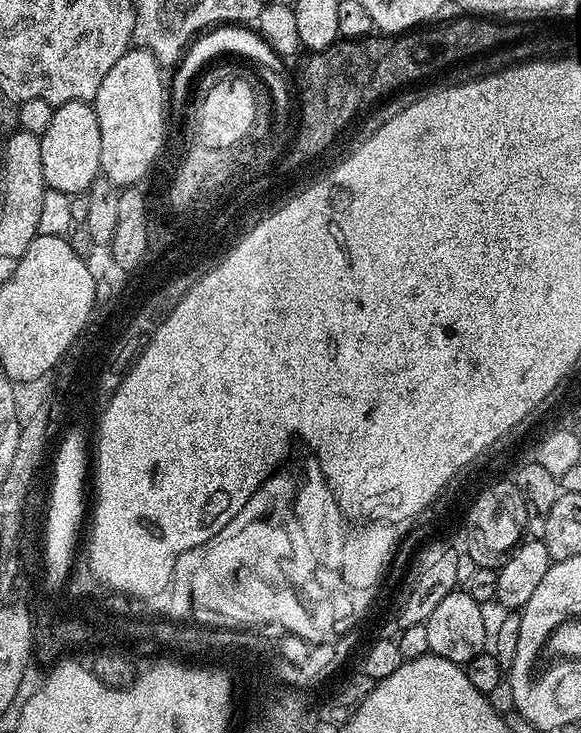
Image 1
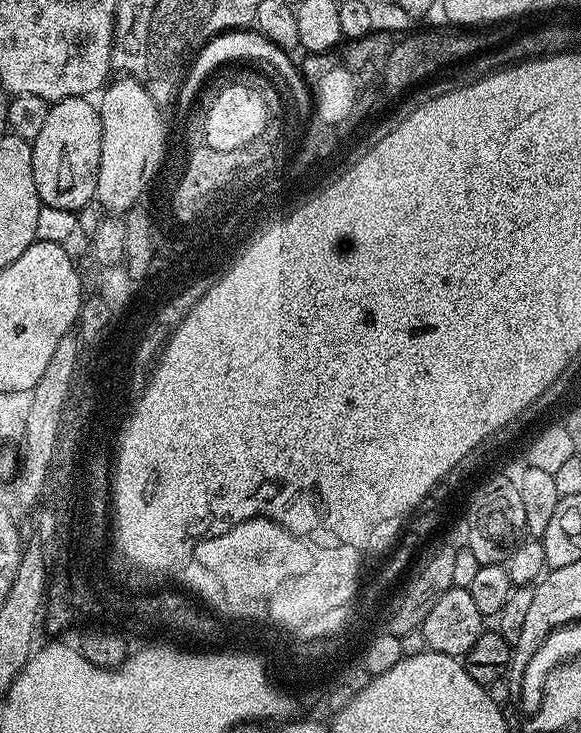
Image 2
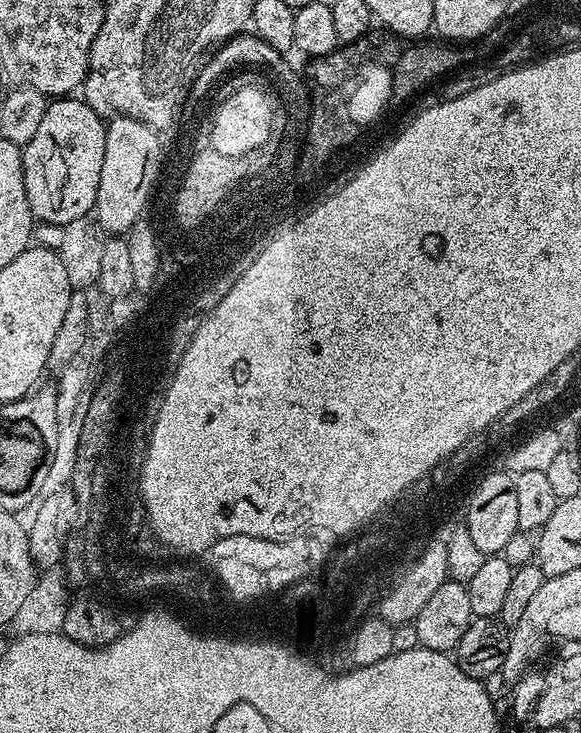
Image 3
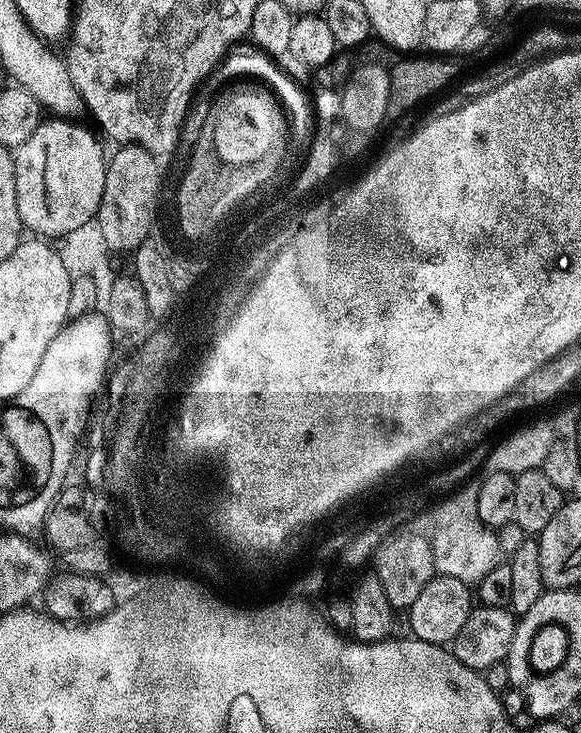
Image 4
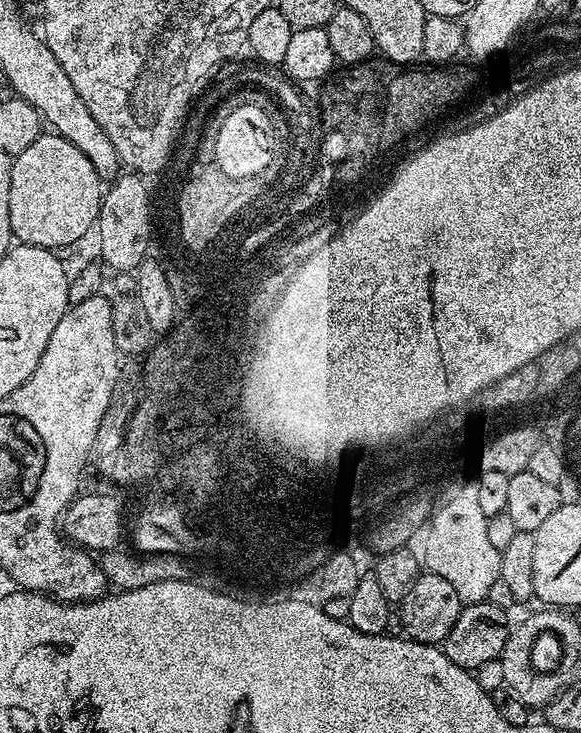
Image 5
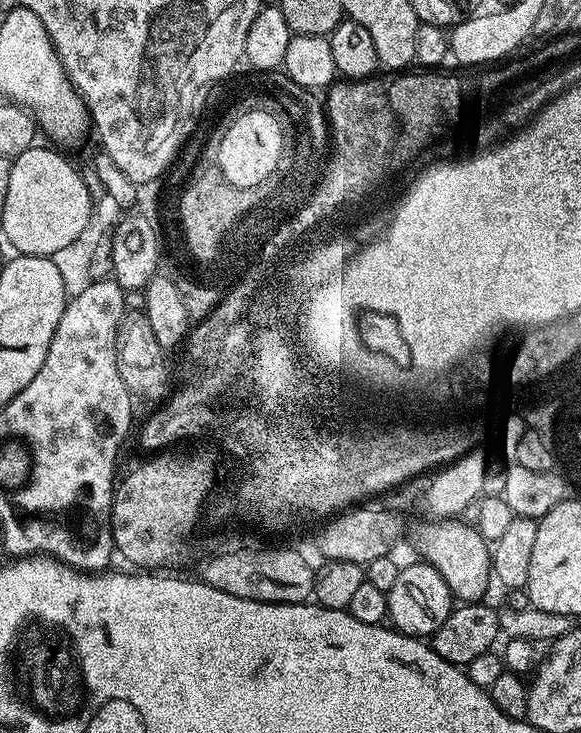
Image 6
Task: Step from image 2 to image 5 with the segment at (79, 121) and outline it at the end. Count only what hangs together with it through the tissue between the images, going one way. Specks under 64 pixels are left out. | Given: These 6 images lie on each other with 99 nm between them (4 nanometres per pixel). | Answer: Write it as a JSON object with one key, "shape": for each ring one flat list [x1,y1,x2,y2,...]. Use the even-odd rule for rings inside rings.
{"shape":[[41,134,22,154,14,157,10,170,10,226,19,243,33,244,39,248,61,250,76,244,88,231,97,227,100,218,102,181,74,142,57,134]]}

